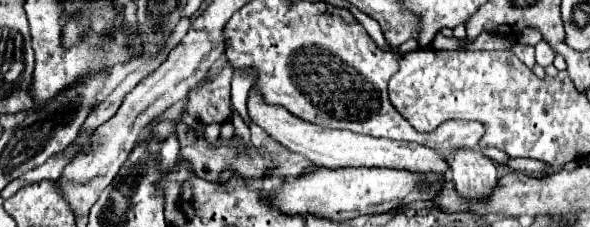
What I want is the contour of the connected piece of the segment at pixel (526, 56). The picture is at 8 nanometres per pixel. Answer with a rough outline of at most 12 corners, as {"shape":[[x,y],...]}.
{"shape":[[516,42],[512,50],[524,64],[534,66],[534,46]]}

